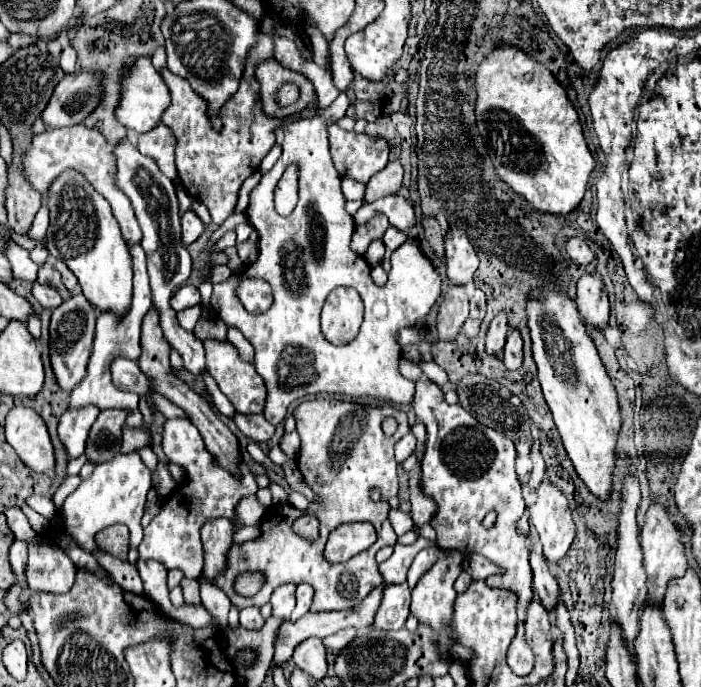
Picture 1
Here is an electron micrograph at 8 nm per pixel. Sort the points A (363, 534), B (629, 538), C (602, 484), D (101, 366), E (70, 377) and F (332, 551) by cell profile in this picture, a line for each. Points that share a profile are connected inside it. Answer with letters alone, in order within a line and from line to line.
A F
B
C
D
E

